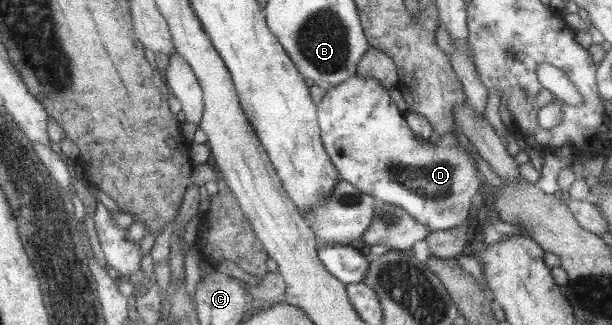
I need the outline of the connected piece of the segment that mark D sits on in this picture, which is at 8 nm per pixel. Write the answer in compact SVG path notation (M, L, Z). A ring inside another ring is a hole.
M353 74L344 82L340 82L336 86L330 87L325 91L320 103L317 104L316 112L320 139L322 140L324 151L328 153L330 161L332 162L332 165L334 165L336 173L338 173L339 179L352 184L352 186L355 186L364 194L369 194L380 203L388 203L403 208L416 222L426 226L428 231L446 230L447 228L461 225L466 220L469 208L472 204L472 198L474 197L474 194L478 192L479 188L481 188L480 182L482 182L482 176L476 169L474 158L465 149L441 149L436 146L436 144L430 144L428 140L416 138L407 126L404 118L405 116L400 113L400 110L398 110L395 104L390 100L387 89L381 84L378 84L378 81L375 78L362 78Z

